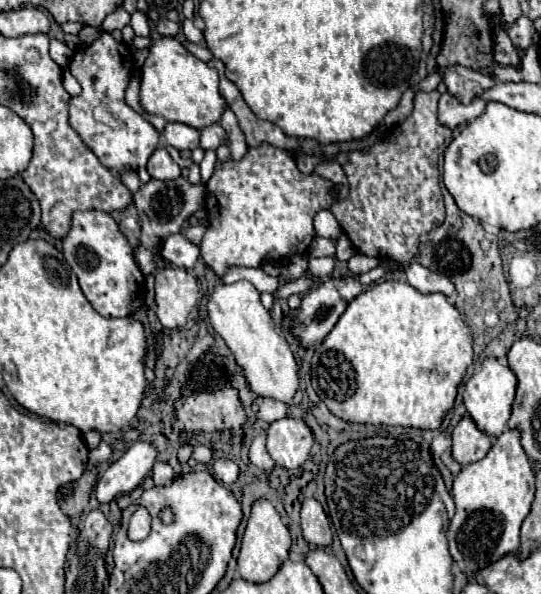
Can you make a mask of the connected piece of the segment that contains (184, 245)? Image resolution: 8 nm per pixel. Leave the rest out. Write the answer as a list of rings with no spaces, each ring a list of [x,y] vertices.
[[[183,233],[169,235],[159,249],[159,255],[163,257],[165,263],[175,267],[185,267],[185,269],[191,269],[197,263],[199,253],[201,253],[199,245],[193,245],[191,241],[187,241]]]

